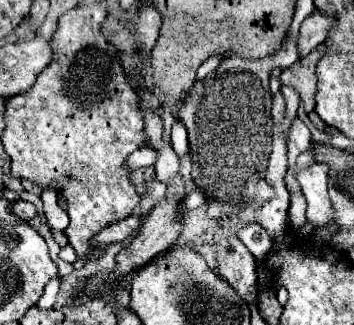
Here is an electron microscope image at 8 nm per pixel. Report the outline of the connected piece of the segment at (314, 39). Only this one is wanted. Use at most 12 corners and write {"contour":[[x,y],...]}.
{"contour":[[318,10],[302,22],[300,58],[324,42],[332,18]]}

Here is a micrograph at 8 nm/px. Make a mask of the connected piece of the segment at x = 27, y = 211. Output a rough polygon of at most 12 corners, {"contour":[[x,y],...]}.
{"contour":[[18,200],[16,212],[24,220],[38,216],[32,202]]}

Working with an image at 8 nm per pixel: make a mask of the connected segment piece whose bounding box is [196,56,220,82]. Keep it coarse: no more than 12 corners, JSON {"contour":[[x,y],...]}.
{"contour":[[210,58],[198,68],[196,80],[206,80],[206,76],[216,72],[220,58]]}

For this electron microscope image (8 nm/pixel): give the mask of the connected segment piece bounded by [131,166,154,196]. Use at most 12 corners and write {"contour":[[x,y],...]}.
{"contour":[[154,167],[132,172],[131,181],[140,196],[145,195],[146,182],[154,174]]}

